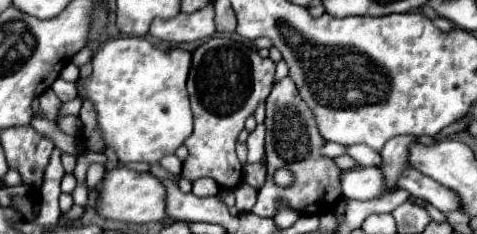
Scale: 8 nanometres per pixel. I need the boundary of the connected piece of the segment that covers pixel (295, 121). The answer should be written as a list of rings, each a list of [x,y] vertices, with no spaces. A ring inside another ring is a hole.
[[[285,77],[279,83],[273,85],[271,95],[267,97],[267,139],[265,139],[265,153],[267,153],[267,179],[263,187],[257,193],[257,203],[253,205],[253,213],[259,217],[273,217],[277,211],[277,201],[285,199],[295,211],[301,213],[315,213],[323,215],[333,211],[335,203],[341,199],[339,189],[339,175],[341,169],[333,163],[333,159],[327,159],[319,153],[321,145],[325,143],[319,135],[315,117],[307,103],[299,97],[295,83]],[[279,167],[287,167],[295,173],[295,183],[291,187],[279,187],[273,181],[273,173]]]

